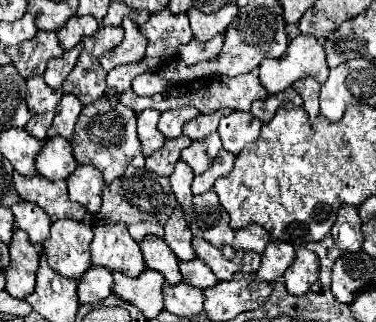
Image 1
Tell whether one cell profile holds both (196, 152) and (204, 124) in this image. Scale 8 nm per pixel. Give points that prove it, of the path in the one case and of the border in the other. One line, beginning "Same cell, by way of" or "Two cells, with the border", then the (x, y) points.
Two cells, with the border (192, 141), (202, 141), (206, 138), (206, 136), (210, 136), (211, 133), (214, 133), (216, 130), (218, 130)

